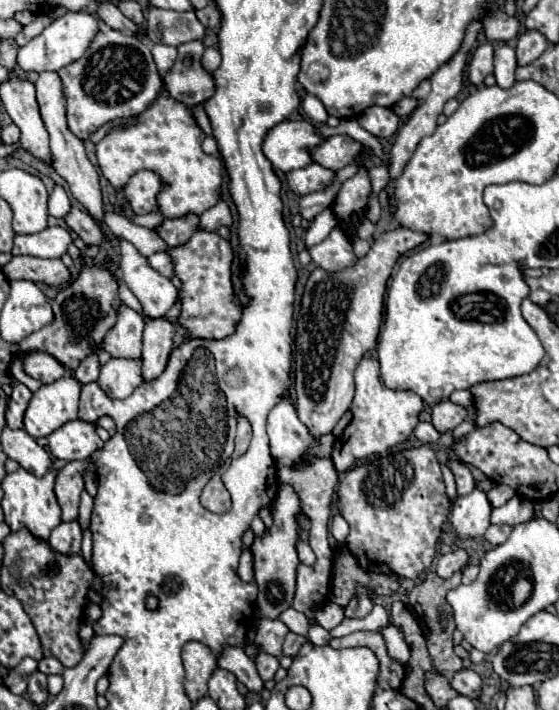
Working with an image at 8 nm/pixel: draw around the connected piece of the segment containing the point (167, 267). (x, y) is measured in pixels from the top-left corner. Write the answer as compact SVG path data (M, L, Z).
M165 252L153 254L153 256L147 258L147 262L149 262L149 266L151 266L153 270L157 270L159 274L163 274L163 276L167 276L167 278L173 278L173 276L175 276L175 274L173 274L173 262L171 262L169 254L165 254Z

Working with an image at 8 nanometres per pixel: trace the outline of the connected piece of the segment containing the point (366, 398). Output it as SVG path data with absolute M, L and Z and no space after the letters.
M363 356L355 370L355 398L351 402L353 420L343 430L343 434L335 440L333 446L333 464L337 472L349 470L355 460L367 458L371 454L381 454L395 444L409 438L419 422L419 412L423 410L423 402L413 390L391 390L381 382L379 376L379 362L377 358Z

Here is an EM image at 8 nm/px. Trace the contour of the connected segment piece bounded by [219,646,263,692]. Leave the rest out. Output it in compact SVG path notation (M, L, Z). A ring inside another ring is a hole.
M225 646L223 654L219 658L219 668L233 672L235 678L239 682L243 682L249 692L261 692L263 690L263 680L259 678L257 670L255 670L255 662L241 648Z

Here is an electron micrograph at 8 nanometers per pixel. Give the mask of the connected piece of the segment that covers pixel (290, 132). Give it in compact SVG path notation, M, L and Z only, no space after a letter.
M283 120L269 130L263 142L263 154L275 170L291 172L295 168L309 166L313 162L311 152L325 140L327 138L321 136L307 120Z

